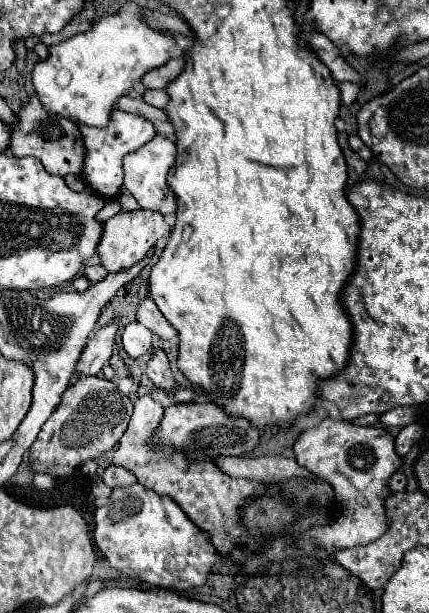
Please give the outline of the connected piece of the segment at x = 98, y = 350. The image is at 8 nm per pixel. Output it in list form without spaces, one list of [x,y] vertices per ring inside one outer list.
[[[115,320],[113,324],[107,324],[95,332],[93,340],[85,346],[83,356],[79,358],[79,364],[75,366],[75,376],[71,378],[71,384],[75,384],[81,376],[97,376],[97,372],[103,368],[103,364],[111,358],[117,330],[119,330],[119,326]]]

